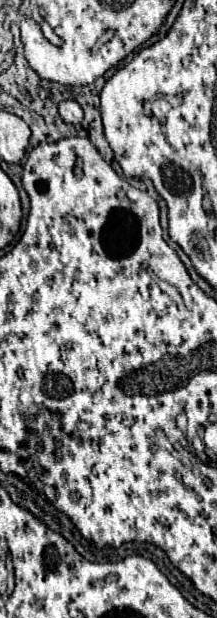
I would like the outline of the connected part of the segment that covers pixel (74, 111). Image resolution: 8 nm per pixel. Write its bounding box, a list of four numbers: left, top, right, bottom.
[58,99,84,123]

